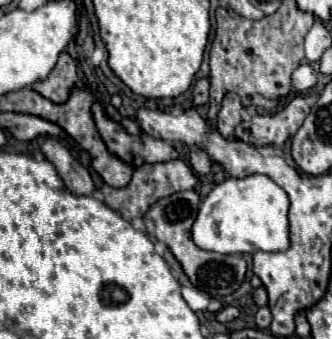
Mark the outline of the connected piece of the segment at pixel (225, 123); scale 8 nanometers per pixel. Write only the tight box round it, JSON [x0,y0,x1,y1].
[216,93,242,137]

